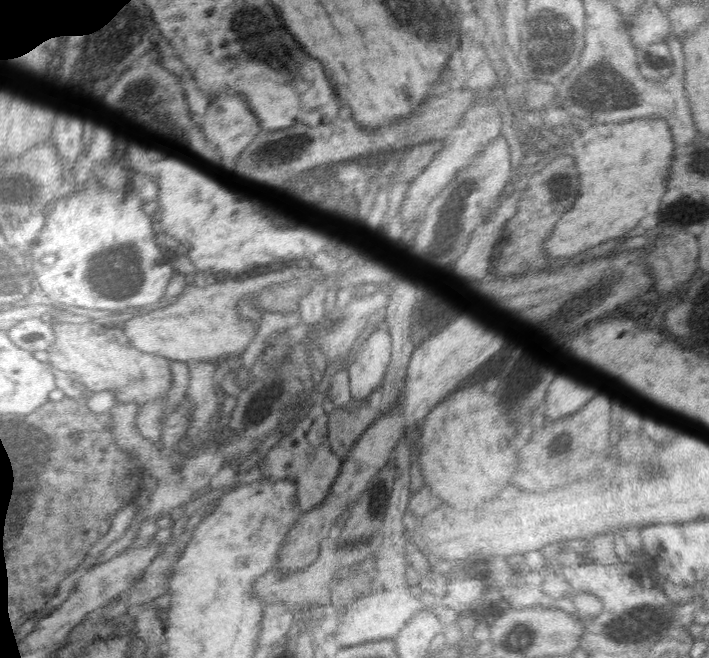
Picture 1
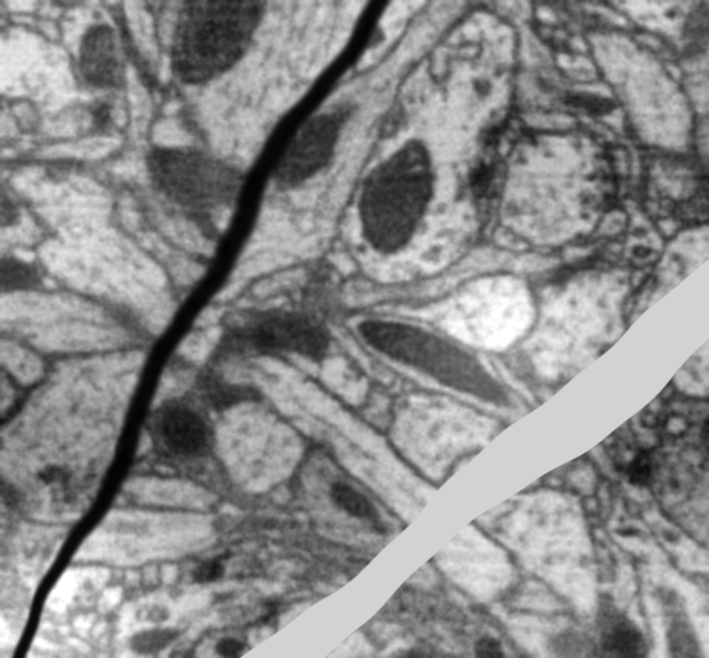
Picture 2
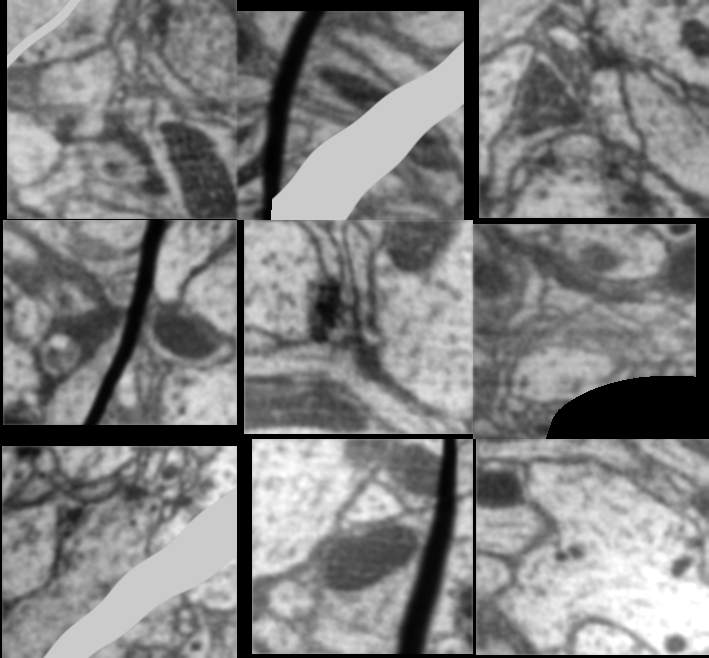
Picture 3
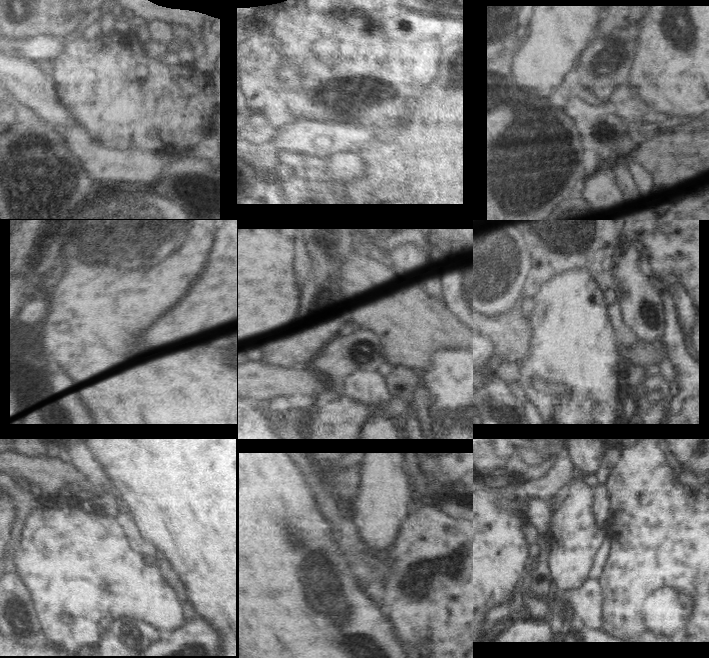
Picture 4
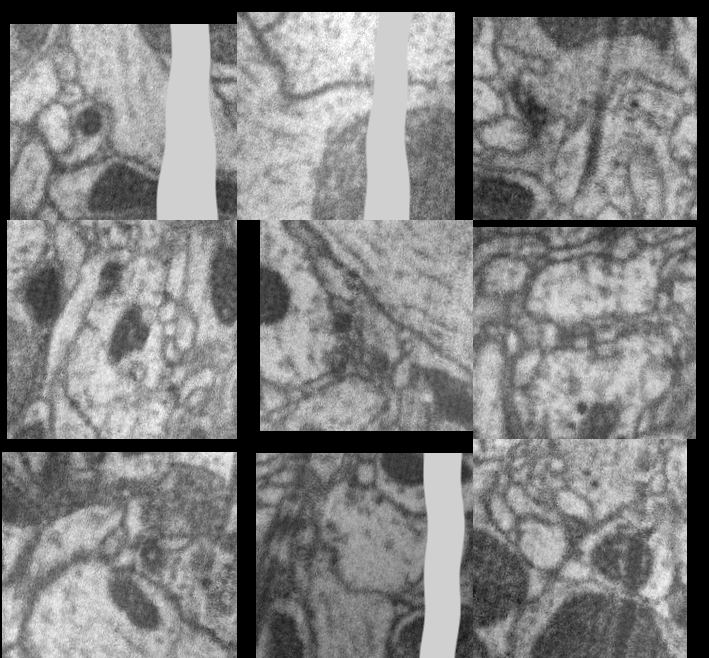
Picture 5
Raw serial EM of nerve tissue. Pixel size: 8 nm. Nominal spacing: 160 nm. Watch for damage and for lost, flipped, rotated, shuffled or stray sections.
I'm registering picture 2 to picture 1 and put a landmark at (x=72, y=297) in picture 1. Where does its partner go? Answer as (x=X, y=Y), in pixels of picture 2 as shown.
(x=592, y=215)

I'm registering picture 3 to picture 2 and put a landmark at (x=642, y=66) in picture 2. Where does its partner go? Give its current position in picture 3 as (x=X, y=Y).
(x=651, y=81)

